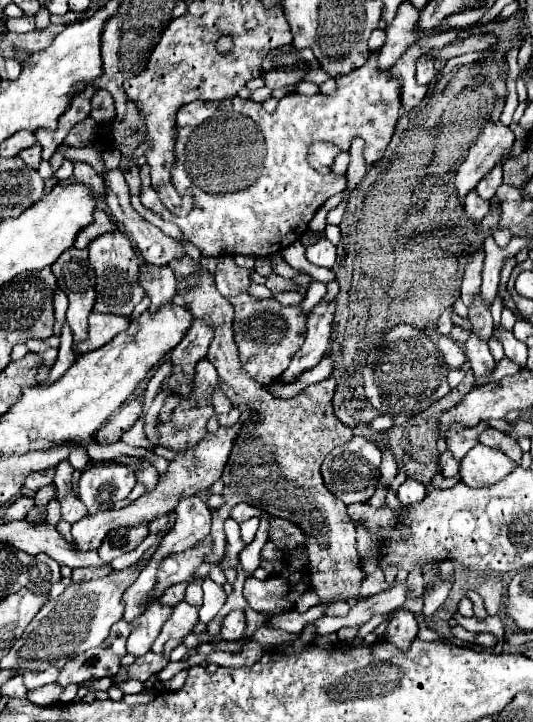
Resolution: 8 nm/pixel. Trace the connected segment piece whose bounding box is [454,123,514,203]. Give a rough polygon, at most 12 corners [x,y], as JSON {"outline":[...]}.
{"outline":[[486,123],[454,177],[464,203],[512,147],[514,133]]}

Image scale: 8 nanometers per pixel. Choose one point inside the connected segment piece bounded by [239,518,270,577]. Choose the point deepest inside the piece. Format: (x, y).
(249, 557)

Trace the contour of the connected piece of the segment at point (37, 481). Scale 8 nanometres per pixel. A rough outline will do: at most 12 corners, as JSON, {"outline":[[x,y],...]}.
{"outline":[[54,469],[34,471],[24,479],[24,487],[36,491],[52,483]]}

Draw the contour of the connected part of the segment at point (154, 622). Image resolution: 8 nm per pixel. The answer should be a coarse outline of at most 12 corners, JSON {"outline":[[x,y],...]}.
{"outline":[[158,601],[138,621],[126,653],[136,659],[150,651],[168,617],[170,607]]}

